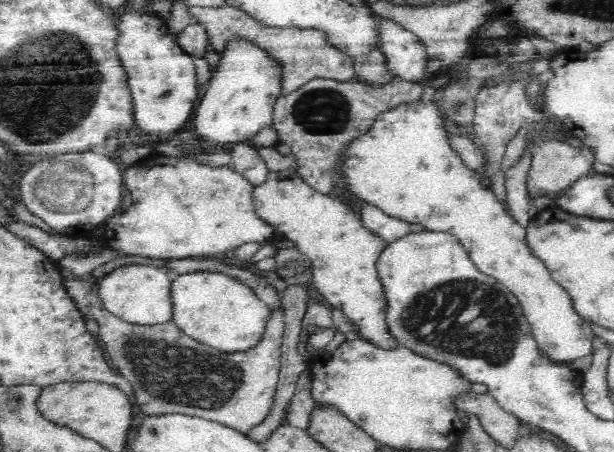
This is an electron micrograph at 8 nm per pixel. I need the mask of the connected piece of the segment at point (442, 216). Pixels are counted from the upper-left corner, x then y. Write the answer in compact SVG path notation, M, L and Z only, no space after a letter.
M454 66L446 69L444 73L438 73L434 78L425 78L421 82L424 94L420 100L400 104L376 119L368 133L351 143L342 156L338 172L342 174L350 194L361 198L364 203L372 204L380 208L380 211L384 210L390 216L396 216L410 224L422 224L428 231L448 232L460 239L478 270L488 276L494 276L516 295L530 323L532 335L545 358L555 363L578 358L585 360L593 354L595 334L590 324L576 313L568 291L552 278L552 273L544 265L544 261L536 257L526 245L526 228L512 217L505 204L496 198L494 191L482 186L481 172L469 169L449 142L449 132L444 125L447 118L443 115L439 102L436 102L437 92L456 85L462 80L463 74L462 66Z

